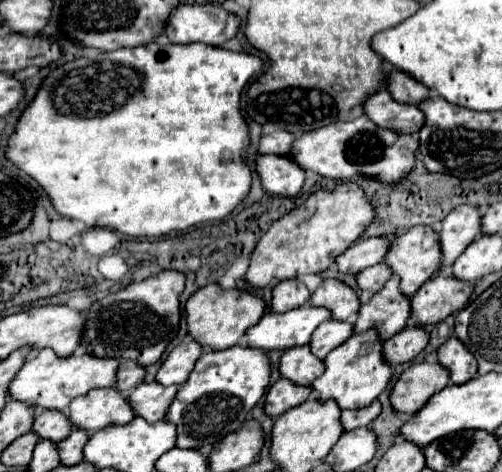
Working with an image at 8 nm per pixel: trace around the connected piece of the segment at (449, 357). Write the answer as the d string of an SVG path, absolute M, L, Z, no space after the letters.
M451 336L445 344L441 344L437 352L439 362L449 370L453 384L463 384L477 376L475 356L471 356L467 346L457 336Z

